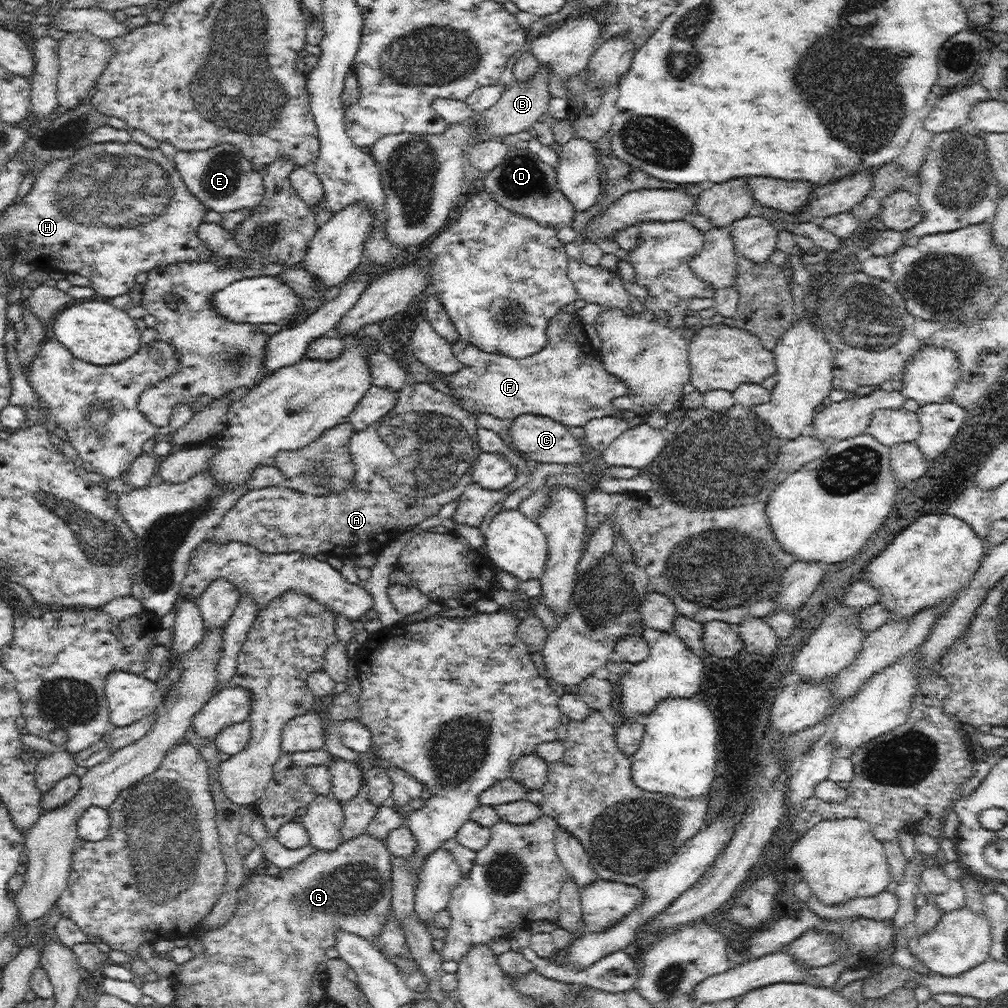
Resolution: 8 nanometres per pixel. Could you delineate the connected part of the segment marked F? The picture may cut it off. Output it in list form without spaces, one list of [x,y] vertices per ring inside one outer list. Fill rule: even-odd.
[[[560,310],[548,322],[545,333],[547,341],[542,350],[521,359],[487,353],[462,339],[453,342],[454,354],[463,365],[458,372],[444,375],[444,379],[448,381],[447,386],[455,396],[455,403],[472,414],[493,414],[496,418],[510,420],[521,414],[539,414],[557,420],[567,427],[584,426],[592,418],[604,418],[614,414],[616,409],[612,401],[630,393],[631,390],[620,378],[606,371],[601,359],[596,359],[596,350],[593,349],[579,316]]]

